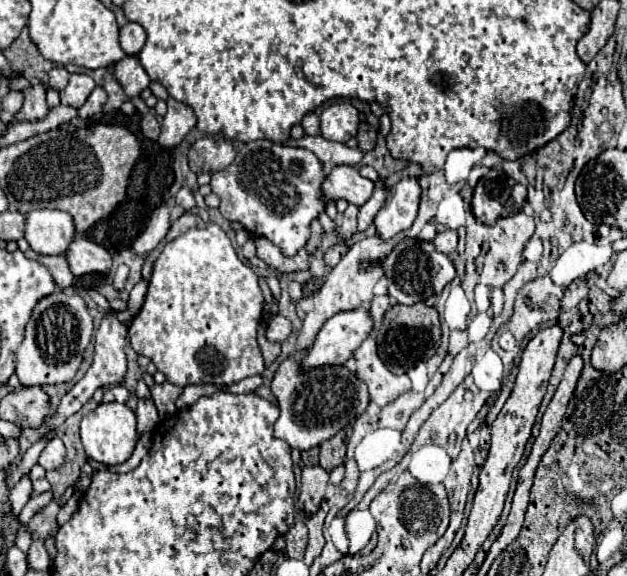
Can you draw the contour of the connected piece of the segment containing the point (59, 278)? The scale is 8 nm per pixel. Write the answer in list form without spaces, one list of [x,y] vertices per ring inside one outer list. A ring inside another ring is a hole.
[[[37,255],[37,261],[51,271],[55,285],[59,285],[59,287],[65,289],[65,287],[71,287],[74,284],[76,278],[73,273],[69,271],[69,265],[67,265],[67,261],[65,261],[65,255],[55,255],[55,257]]]

